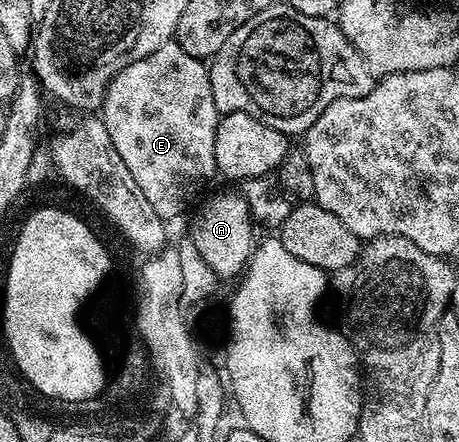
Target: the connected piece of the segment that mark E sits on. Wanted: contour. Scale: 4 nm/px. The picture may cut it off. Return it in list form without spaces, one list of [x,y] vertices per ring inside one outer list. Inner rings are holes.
[[[174,40],[150,52],[150,56],[142,56],[142,60],[126,64],[126,68],[122,68],[122,72],[118,72],[114,80],[110,80],[104,93],[102,119],[112,143],[144,197],[157,216],[165,222],[172,222],[189,205],[190,208],[200,188],[213,175],[217,175],[214,136],[221,117],[214,104],[208,66],[201,59],[190,56],[190,52],[183,50]]]

